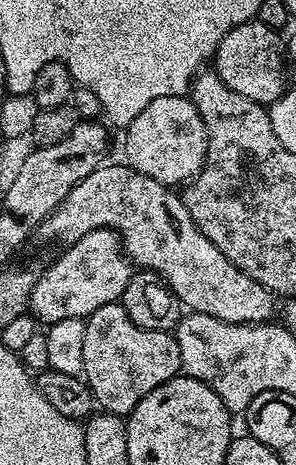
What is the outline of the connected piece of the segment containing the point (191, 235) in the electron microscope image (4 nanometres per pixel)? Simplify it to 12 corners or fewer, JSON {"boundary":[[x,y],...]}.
{"boundary":[[98,166],[39,227],[114,230],[186,311],[268,322],[275,295],[235,268],[176,189]]}

